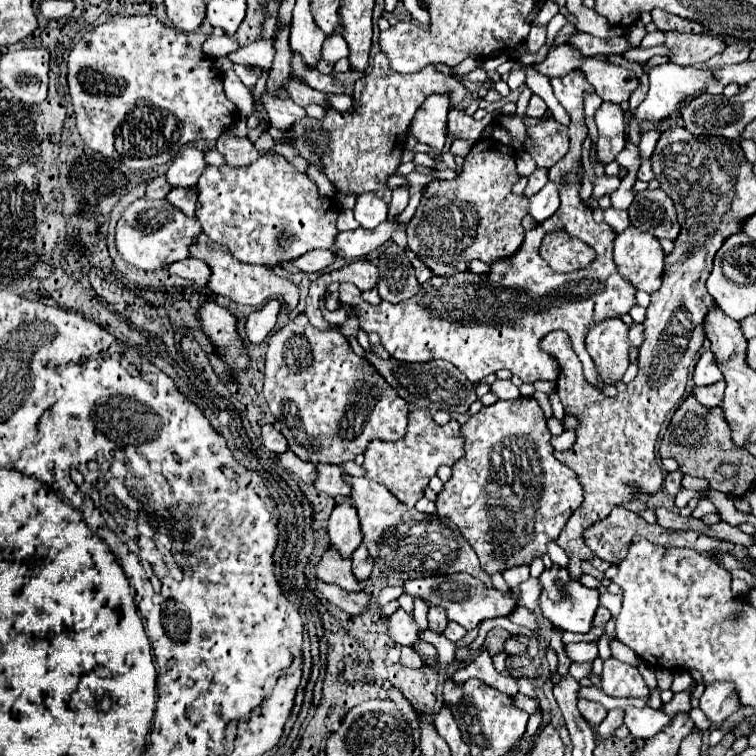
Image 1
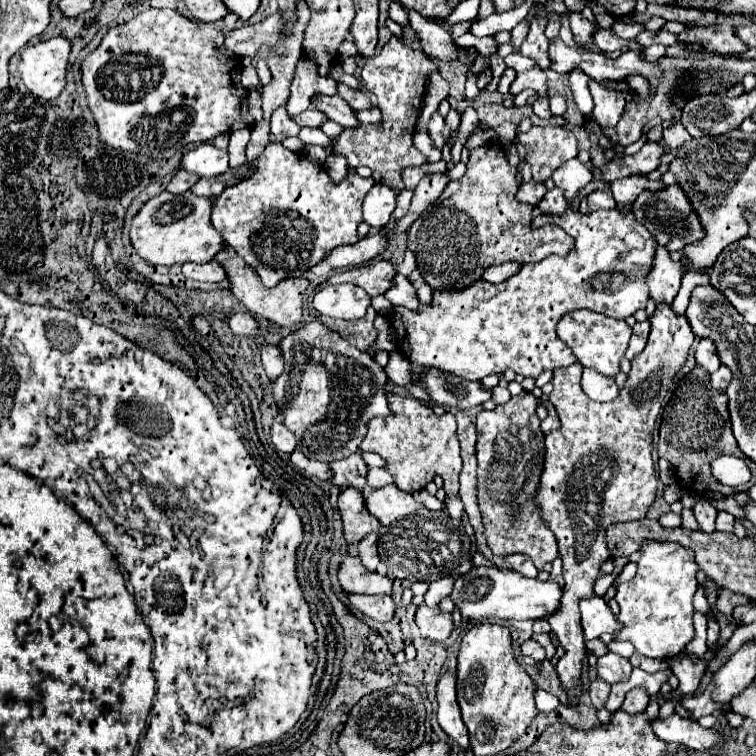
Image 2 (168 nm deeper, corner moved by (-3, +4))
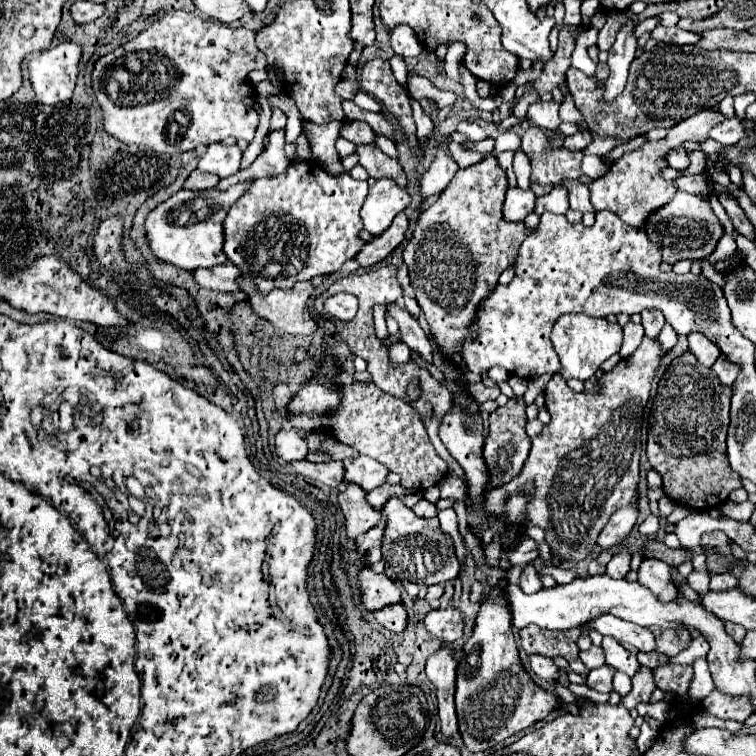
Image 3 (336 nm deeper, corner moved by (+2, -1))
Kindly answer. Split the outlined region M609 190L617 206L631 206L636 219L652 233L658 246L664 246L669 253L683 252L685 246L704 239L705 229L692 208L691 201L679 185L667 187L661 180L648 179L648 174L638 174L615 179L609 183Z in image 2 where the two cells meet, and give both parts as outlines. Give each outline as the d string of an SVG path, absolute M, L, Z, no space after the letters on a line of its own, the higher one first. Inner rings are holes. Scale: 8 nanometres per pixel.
M648 174L629 175L626 178L615 179L615 181L609 183L609 190L611 190L617 206L621 204L632 206L640 193L658 192L666 188L666 184L661 180L648 179Z
M672 184L658 192L640 193L632 204L631 210L636 219L648 229L649 233L652 233L658 246L664 246L669 253L683 252L685 246L704 239L705 229L692 208L688 196L677 184Z

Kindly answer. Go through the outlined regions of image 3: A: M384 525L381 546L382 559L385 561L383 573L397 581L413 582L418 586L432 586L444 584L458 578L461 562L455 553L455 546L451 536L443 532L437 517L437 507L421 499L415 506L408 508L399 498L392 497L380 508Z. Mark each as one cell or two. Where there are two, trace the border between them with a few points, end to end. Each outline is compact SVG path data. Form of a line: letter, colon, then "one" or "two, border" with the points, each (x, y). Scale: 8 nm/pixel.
A: two, border (412, 508), (411, 510), (420, 517), (435, 517)

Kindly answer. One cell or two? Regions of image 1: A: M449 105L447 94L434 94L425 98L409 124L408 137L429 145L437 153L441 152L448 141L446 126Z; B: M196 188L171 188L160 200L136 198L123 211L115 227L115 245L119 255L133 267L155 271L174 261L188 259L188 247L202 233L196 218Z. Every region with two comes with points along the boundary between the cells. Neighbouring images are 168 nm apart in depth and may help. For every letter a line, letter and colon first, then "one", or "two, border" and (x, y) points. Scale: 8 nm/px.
A: one
B: two, border (163, 198), (186, 216), (195, 216)

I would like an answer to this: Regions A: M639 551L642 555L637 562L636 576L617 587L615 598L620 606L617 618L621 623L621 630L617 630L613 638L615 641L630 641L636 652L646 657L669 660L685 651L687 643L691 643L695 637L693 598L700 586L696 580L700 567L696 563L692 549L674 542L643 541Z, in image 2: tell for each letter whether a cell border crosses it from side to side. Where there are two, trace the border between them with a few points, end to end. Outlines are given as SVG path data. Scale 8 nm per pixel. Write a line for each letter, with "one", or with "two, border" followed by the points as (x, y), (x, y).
A: one

